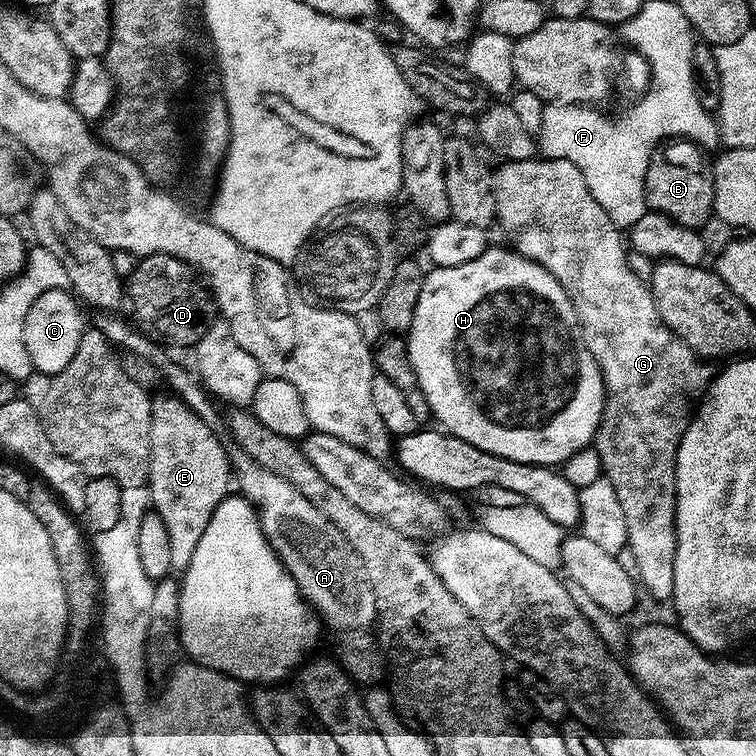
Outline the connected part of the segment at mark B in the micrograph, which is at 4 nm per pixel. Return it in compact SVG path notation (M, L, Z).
M672 142L653 152L652 160L646 170L646 178L642 181L642 194L648 199L649 209L668 217L673 223L687 230L702 227L708 219L711 221L714 216L712 210L712 170L709 161L704 161L704 156L705 153L691 142Z

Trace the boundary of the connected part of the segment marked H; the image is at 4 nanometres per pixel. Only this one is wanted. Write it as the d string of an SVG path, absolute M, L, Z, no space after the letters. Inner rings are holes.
M489 246L477 260L468 263L467 272L468 277L465 278L464 284L447 284L444 280L432 279L424 283L422 294L418 298L418 306L414 310L412 329L406 333L410 362L414 366L414 374L428 403L428 412L436 415L436 420L440 423L436 423L437 425L443 426L452 435L472 443L479 450L518 463L563 466L572 455L589 447L595 441L600 421L604 419L606 403L604 376L600 373L598 362L590 354L588 344L584 340L580 320L576 316L576 307L572 305L572 299L566 294L564 287L542 265L512 250L507 252L504 248Z

